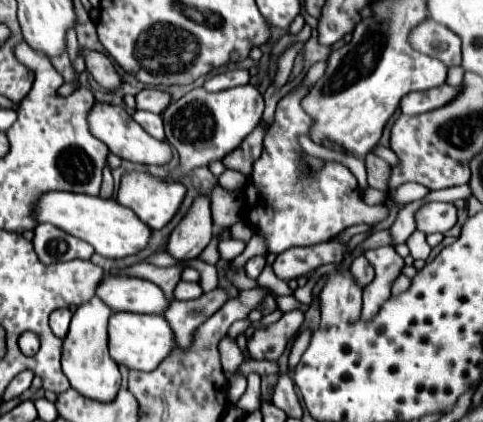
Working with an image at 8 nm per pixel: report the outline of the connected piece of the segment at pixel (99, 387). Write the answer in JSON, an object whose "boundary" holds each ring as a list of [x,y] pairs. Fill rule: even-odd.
{"boundary":[[[98,296],[78,306],[78,310],[72,316],[72,324],[70,324],[68,336],[64,338],[64,348],[62,348],[62,370],[70,380],[72,388],[86,398],[94,398],[102,402],[114,400],[120,388],[120,370],[108,352],[110,316],[112,316],[112,308],[106,302],[102,302]]]}

